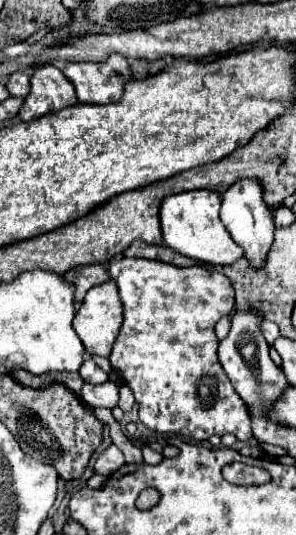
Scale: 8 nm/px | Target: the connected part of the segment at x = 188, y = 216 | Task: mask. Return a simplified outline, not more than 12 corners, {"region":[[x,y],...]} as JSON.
{"region":[[220,193],[170,195],[164,243],[196,261],[230,265],[244,251],[218,217]]}

